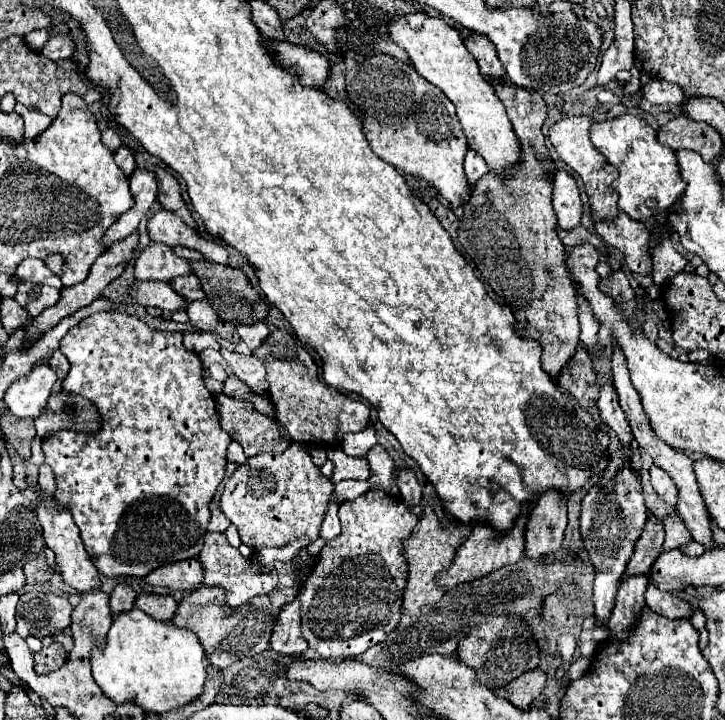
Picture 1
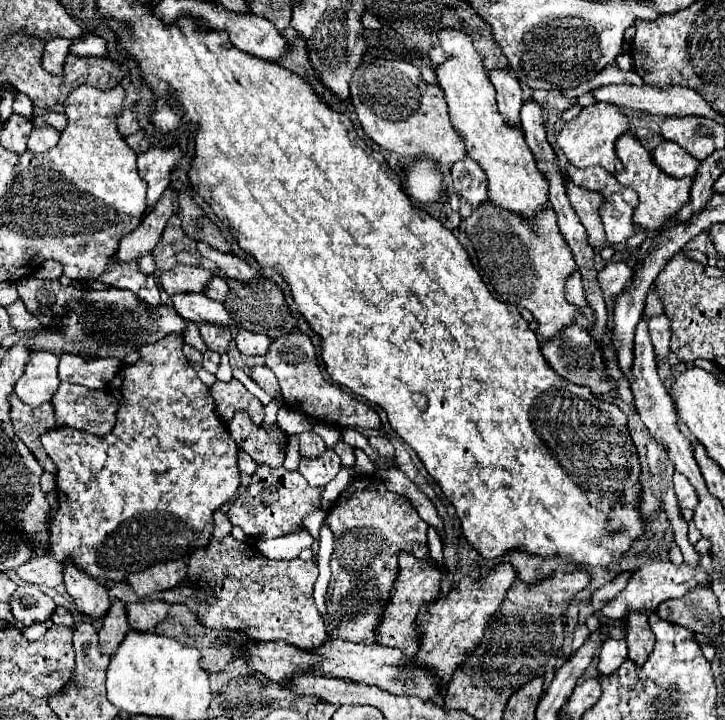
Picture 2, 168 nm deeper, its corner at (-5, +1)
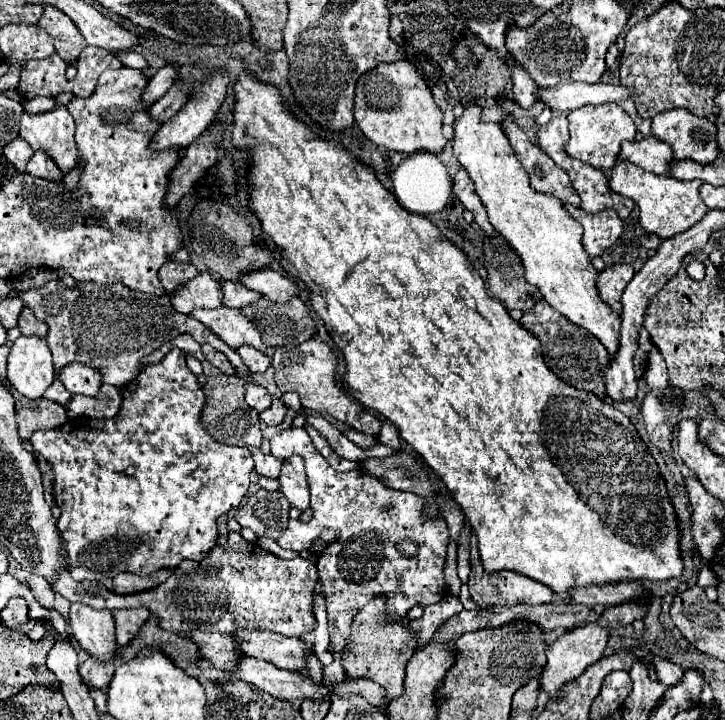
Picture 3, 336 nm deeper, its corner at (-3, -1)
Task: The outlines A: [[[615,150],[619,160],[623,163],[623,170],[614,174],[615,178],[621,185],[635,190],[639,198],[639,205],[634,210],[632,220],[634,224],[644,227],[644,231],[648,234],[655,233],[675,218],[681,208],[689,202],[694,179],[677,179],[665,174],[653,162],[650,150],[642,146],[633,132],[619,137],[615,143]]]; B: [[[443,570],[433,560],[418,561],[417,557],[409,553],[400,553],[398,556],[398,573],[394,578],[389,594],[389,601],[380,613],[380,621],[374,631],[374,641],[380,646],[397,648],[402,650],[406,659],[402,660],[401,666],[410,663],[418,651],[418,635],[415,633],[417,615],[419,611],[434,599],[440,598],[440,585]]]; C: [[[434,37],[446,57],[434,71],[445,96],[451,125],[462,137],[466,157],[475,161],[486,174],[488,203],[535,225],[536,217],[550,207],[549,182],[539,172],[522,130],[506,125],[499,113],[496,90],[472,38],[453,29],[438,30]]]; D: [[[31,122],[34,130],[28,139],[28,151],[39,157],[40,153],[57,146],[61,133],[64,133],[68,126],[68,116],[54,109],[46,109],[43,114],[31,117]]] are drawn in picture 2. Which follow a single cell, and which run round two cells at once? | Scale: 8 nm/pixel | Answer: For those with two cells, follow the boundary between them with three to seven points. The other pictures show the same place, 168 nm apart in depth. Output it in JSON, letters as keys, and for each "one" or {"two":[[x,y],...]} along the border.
{"A":"one","B":"one","C":"one","D":{"two":[[34,128],[49,126],[60,133]]}}

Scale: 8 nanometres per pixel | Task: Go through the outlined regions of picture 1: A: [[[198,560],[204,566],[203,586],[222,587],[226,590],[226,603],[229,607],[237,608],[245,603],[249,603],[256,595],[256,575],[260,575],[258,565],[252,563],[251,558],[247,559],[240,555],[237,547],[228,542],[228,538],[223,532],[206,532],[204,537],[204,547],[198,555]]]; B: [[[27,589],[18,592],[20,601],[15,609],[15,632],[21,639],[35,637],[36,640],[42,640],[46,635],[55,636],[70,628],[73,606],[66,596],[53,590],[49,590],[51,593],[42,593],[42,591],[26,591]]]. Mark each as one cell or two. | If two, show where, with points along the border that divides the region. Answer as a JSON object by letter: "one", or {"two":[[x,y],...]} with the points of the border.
{"A":"one","B":"one"}

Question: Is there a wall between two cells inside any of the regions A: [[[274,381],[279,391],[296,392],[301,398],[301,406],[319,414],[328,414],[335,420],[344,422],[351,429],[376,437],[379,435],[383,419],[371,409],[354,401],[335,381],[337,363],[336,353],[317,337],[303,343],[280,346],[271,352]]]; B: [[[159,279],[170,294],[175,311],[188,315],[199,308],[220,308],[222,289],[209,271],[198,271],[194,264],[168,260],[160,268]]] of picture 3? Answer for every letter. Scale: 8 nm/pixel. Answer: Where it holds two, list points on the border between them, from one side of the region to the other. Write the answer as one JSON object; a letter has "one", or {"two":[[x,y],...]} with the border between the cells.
{"A":"one","B":{"two":[[198,271],[192,278],[183,282],[170,294]]}}

